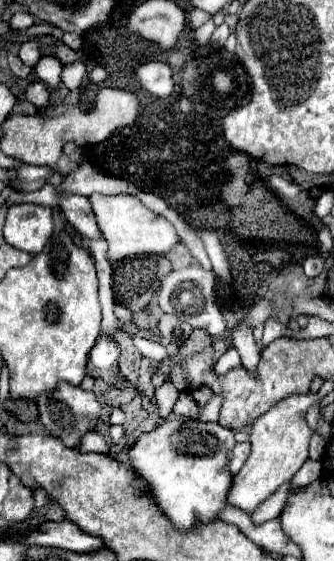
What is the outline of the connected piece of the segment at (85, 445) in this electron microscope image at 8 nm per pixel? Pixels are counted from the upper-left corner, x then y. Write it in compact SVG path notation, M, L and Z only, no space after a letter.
M86 433L82 439L80 439L80 443L78 443L78 447L76 447L78 451L82 451L82 453L86 453L86 451L98 451L98 453L108 453L110 451L110 447L108 447L108 443L104 441L104 437L102 435L98 435L98 433Z

